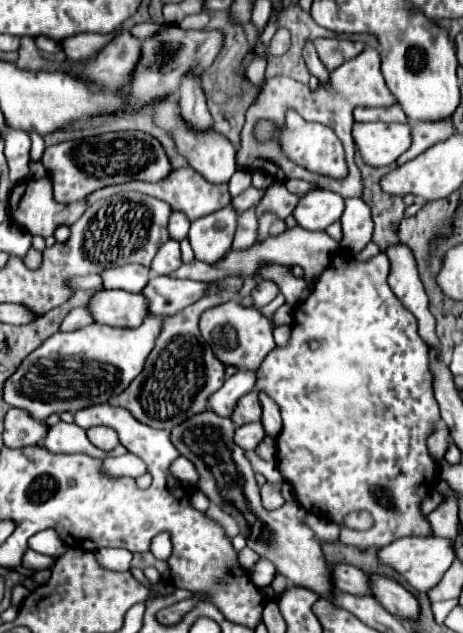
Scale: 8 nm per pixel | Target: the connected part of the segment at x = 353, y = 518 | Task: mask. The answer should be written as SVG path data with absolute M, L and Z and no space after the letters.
M352 512L350 516L344 518L344 524L356 530L368 530L372 526L372 518L366 512Z

